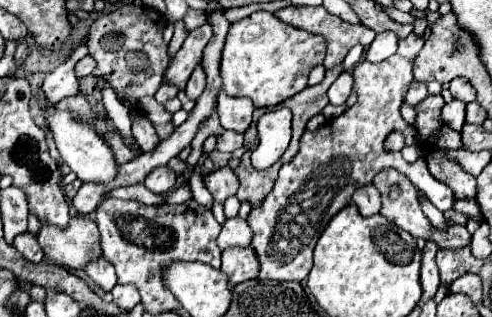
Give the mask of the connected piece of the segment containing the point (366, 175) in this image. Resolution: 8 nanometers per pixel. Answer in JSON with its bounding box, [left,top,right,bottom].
[248,31,456,279]

